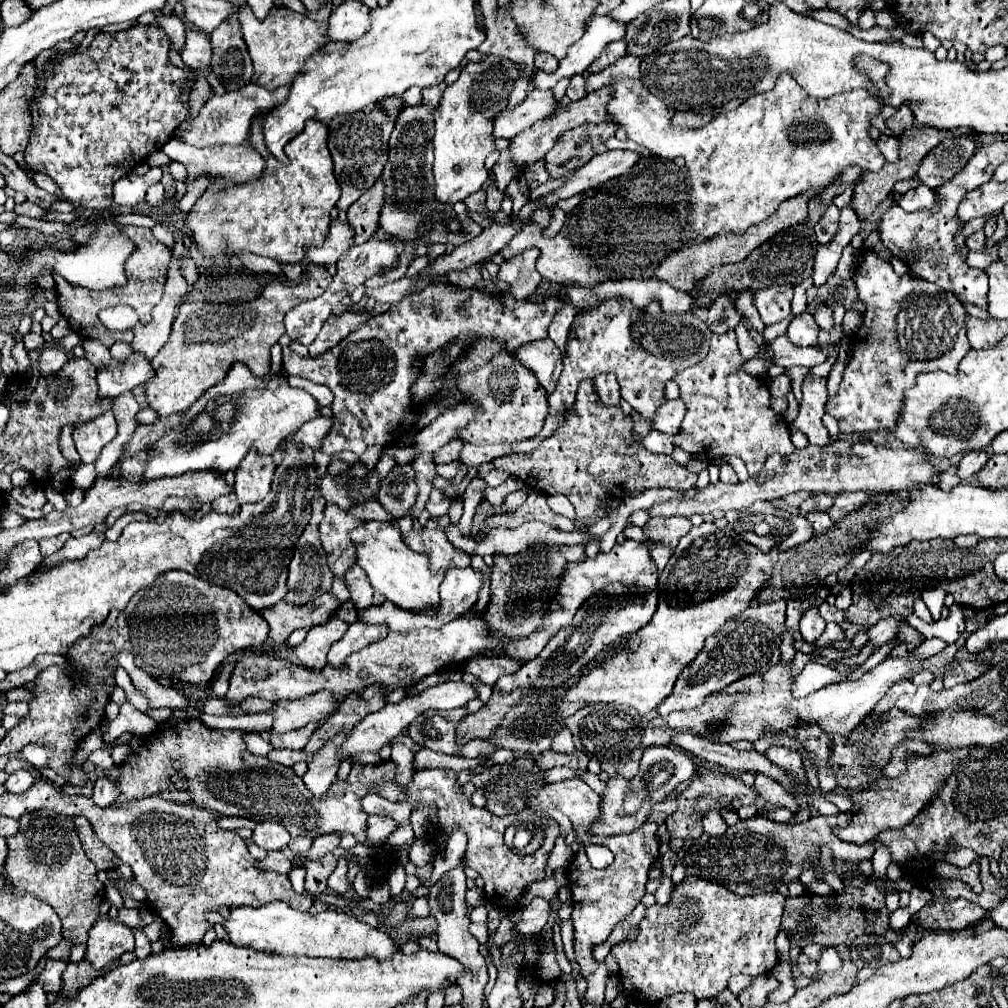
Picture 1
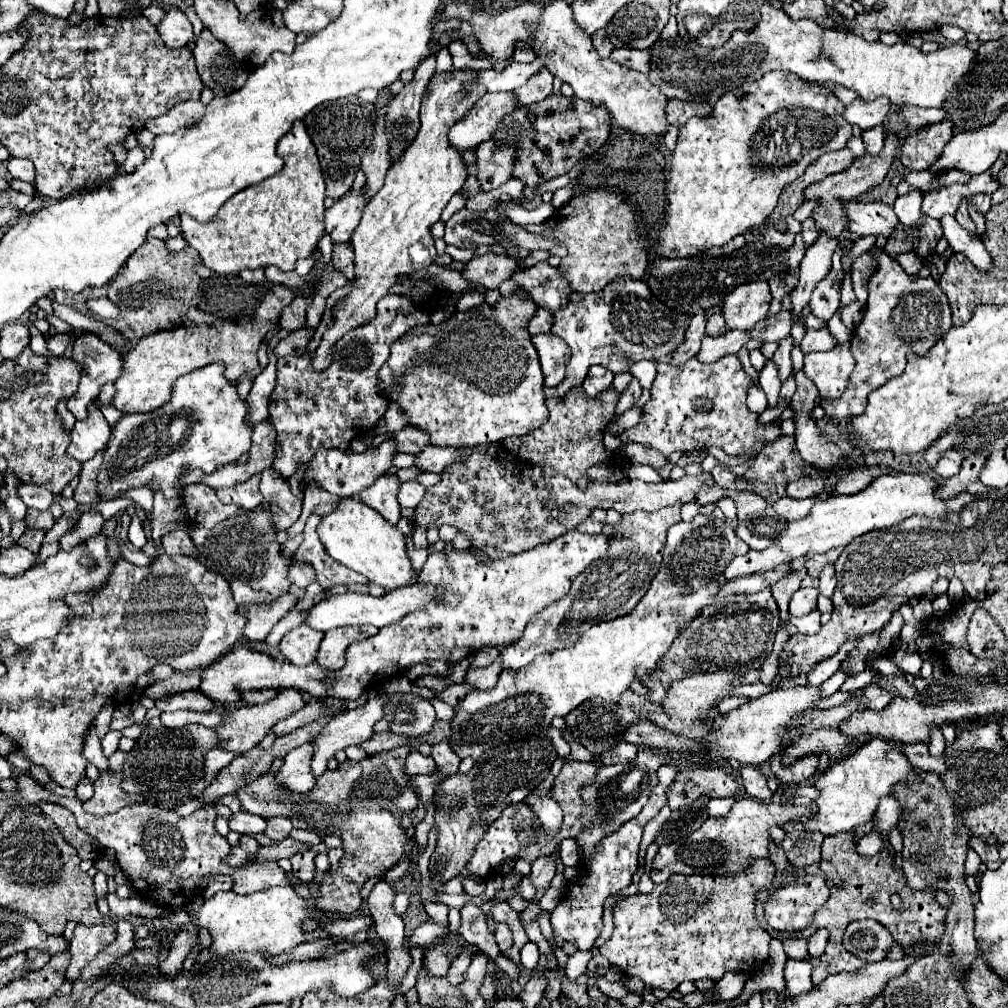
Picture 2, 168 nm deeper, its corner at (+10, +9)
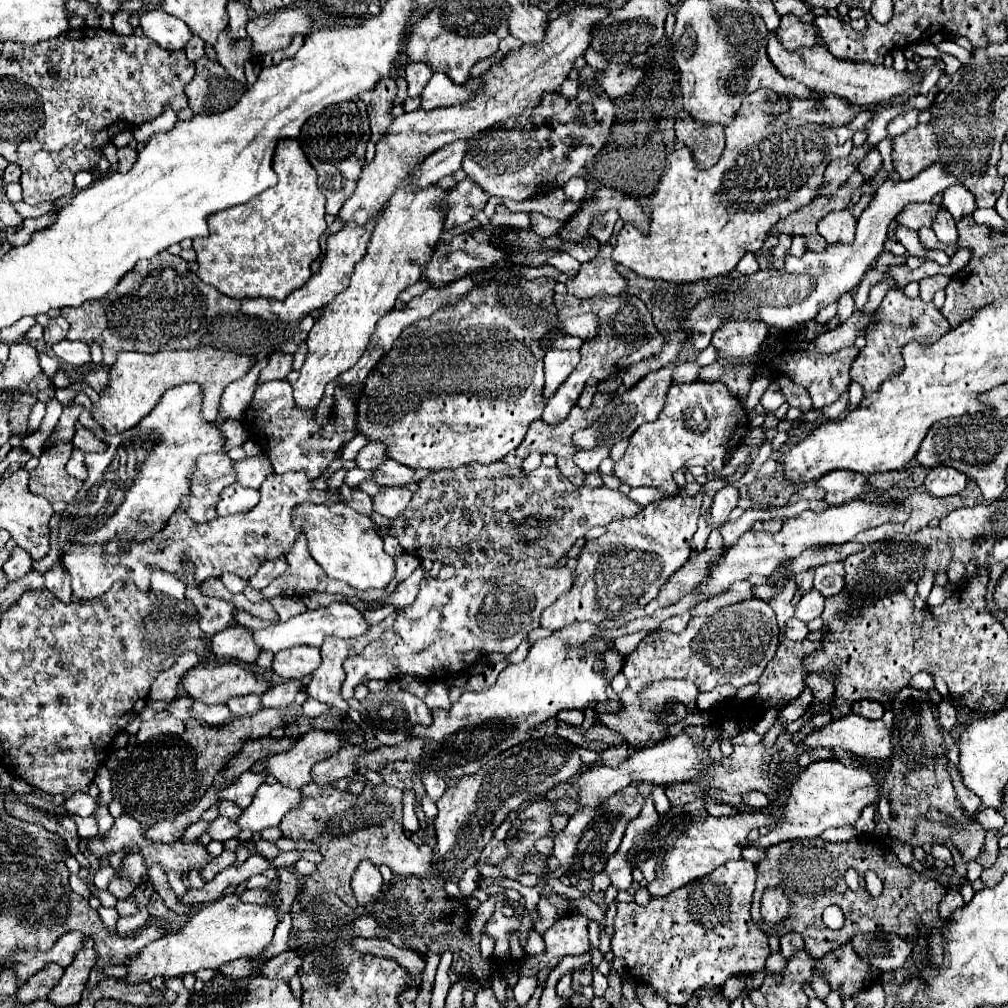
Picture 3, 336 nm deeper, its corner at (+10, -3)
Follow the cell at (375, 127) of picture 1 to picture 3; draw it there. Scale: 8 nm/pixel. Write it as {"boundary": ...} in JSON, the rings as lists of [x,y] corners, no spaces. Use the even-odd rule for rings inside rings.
{"boundary":[[[354,101],[326,107],[324,111],[312,115],[308,123],[304,123],[298,141],[312,167],[318,171],[318,187],[326,197],[326,213],[338,215],[344,201],[356,189],[362,163],[366,161],[364,153],[366,153],[366,143],[370,141],[370,123],[368,123],[366,107]]]}

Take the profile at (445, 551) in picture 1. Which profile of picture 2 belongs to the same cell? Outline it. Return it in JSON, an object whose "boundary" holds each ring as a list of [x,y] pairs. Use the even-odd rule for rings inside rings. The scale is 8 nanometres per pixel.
{"boundary":[[[568,531],[566,535],[546,543],[538,545],[534,549],[528,549],[520,555],[512,555],[508,559],[492,561],[492,563],[482,563],[472,551],[430,551],[428,559],[420,571],[418,583],[434,583],[436,587],[446,589],[444,599],[440,605],[428,605],[422,611],[410,613],[398,623],[382,627],[374,637],[368,637],[364,641],[352,643],[348,647],[345,655],[345,665],[340,671],[324,671],[324,667],[318,667],[316,661],[310,665],[298,667],[288,663],[286,659],[274,659],[268,653],[252,651],[246,647],[236,647],[230,653],[222,655],[218,661],[214,661],[210,667],[202,671],[202,683],[200,691],[210,697],[212,701],[220,703],[238,703],[242,699],[244,691],[250,689],[300,689],[316,699],[324,697],[338,697],[338,699],[358,699],[360,693],[366,687],[376,687],[382,681],[396,677],[404,669],[408,669],[414,663],[422,661],[448,661],[456,663],[472,653],[476,653],[482,647],[502,647],[502,645],[512,645],[520,641],[520,635],[524,633],[528,619],[542,611],[544,607],[552,605],[554,601],[560,601],[564,595],[568,595],[570,583],[596,559],[604,557],[608,553],[608,537],[606,535],[588,535],[580,531]]]}

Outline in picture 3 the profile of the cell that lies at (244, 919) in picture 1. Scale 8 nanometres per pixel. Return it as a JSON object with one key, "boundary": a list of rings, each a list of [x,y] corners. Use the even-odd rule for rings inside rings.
{"boundary":[[[224,895],[222,899],[202,907],[182,929],[148,943],[138,957],[130,961],[124,981],[142,983],[156,975],[164,979],[184,977],[186,973],[196,973],[198,969],[218,969],[222,963],[234,959],[258,961],[264,947],[272,941],[276,925],[278,917],[274,907],[244,903],[238,895]]]}

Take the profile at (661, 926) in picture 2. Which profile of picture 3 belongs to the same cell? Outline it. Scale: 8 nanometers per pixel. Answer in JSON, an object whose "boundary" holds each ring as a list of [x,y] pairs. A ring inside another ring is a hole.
{"boundary":[[[738,859],[666,897],[652,897],[646,905],[618,903],[610,951],[626,961],[628,975],[636,983],[652,985],[676,1005],[686,1005],[698,987],[722,987],[736,973],[764,971],[770,947],[768,935],[750,917],[754,883],[756,865]]]}

